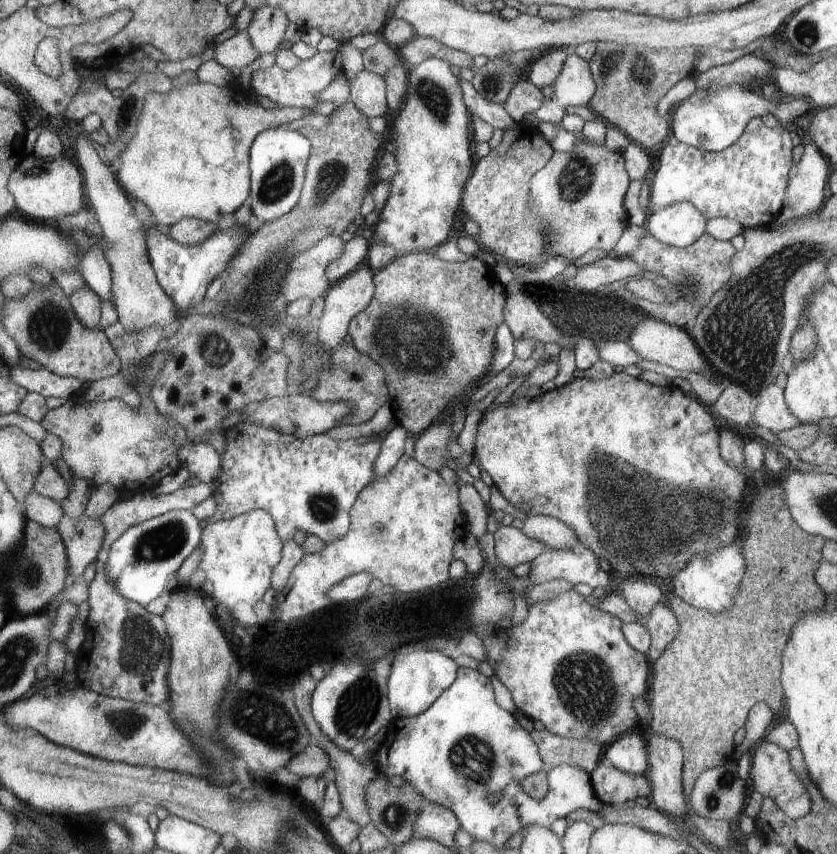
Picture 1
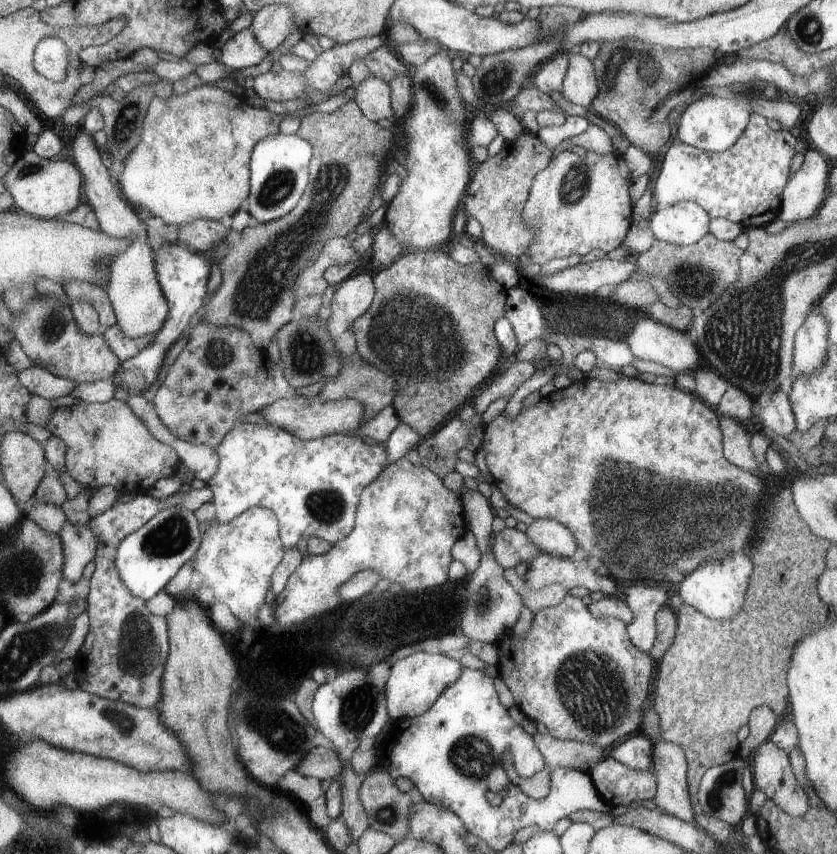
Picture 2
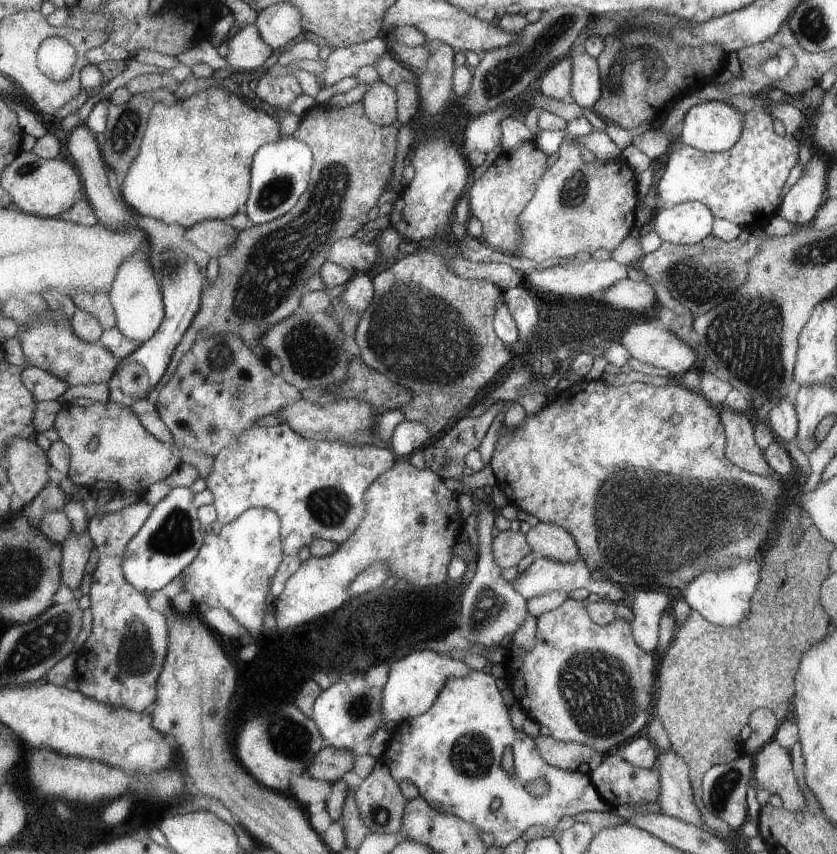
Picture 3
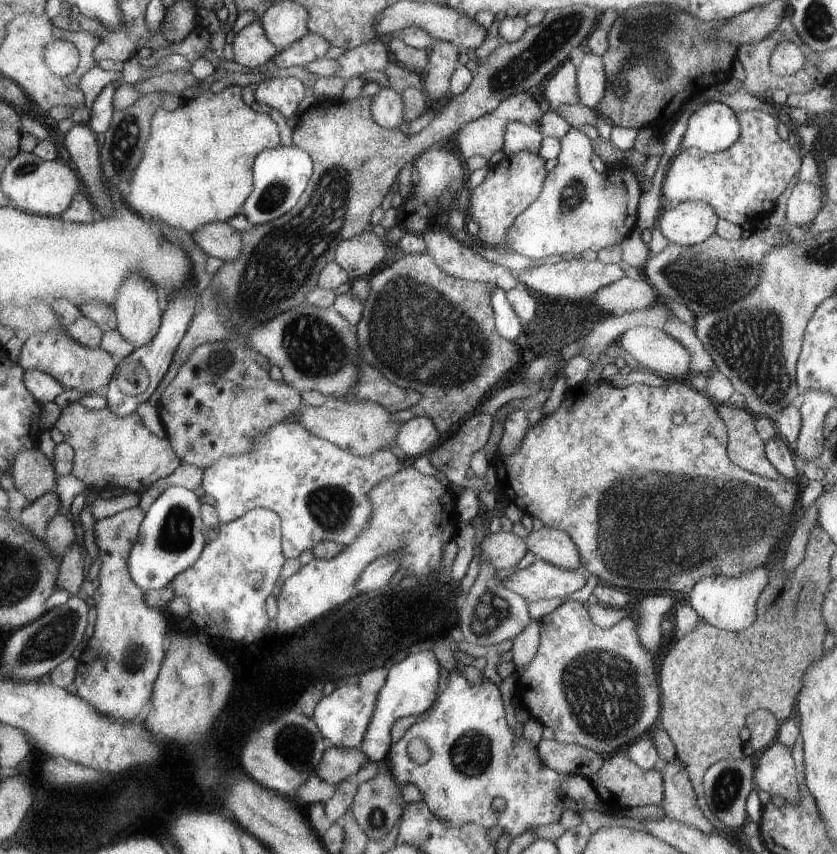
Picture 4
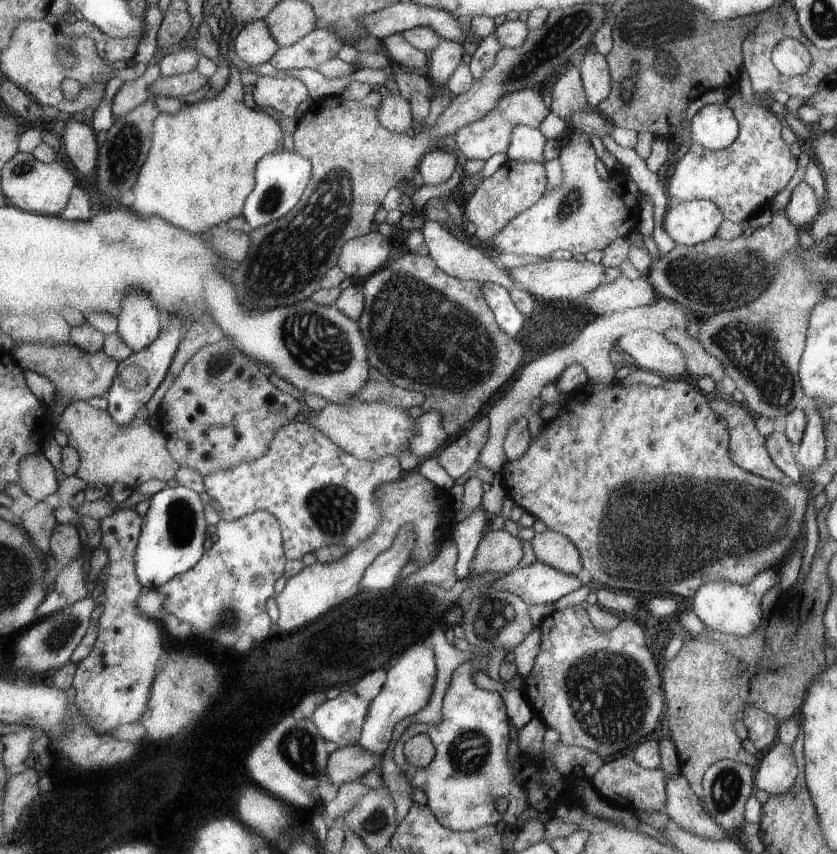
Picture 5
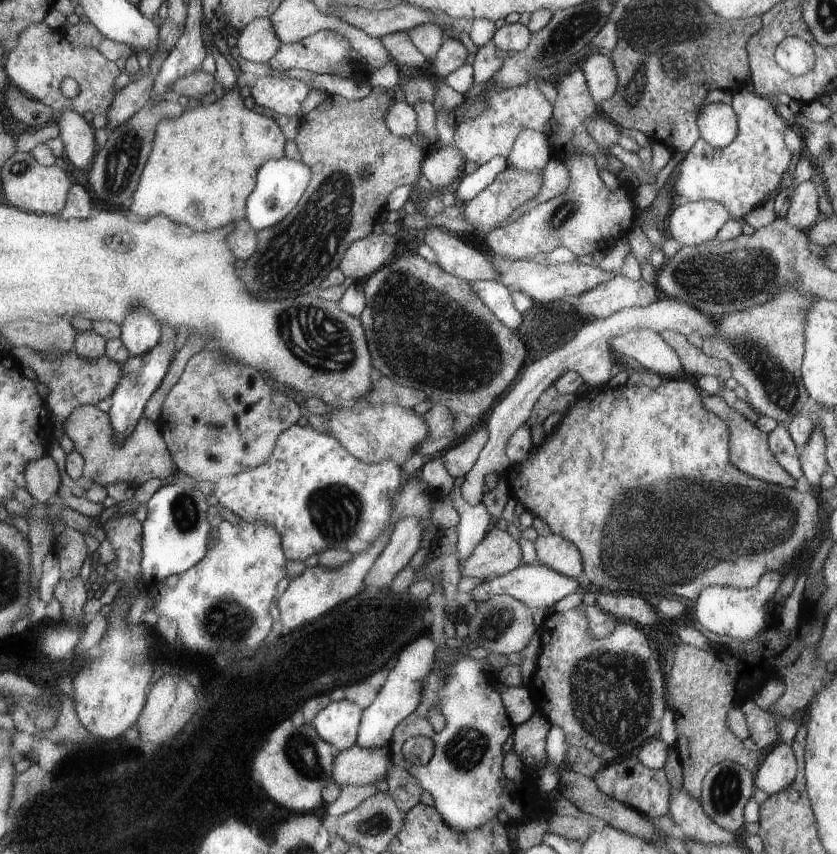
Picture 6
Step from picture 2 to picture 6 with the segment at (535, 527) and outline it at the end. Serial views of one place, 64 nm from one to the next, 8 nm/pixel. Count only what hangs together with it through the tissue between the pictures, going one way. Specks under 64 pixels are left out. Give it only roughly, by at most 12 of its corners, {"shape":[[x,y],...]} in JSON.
{"shape":[[549,534],[535,542],[537,564],[579,578],[583,560],[565,538]]}

